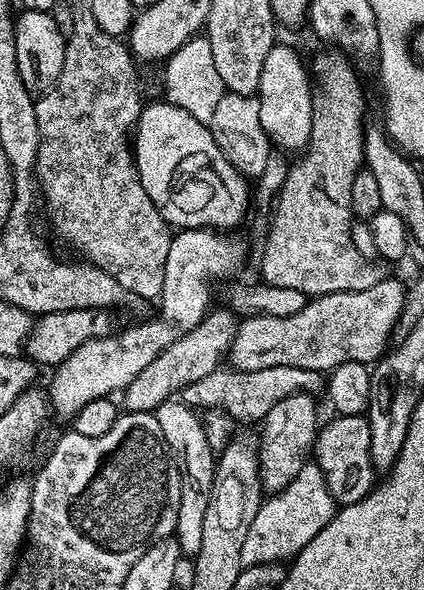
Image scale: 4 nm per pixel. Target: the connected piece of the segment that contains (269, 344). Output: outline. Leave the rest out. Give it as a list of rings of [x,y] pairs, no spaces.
[[[385,277],[361,292],[313,297],[302,312],[294,312],[294,316],[253,314],[237,325],[227,361],[237,370],[285,366],[321,372],[331,372],[338,364],[347,362],[375,363],[389,347],[390,334],[403,314],[406,298],[405,283]]]

